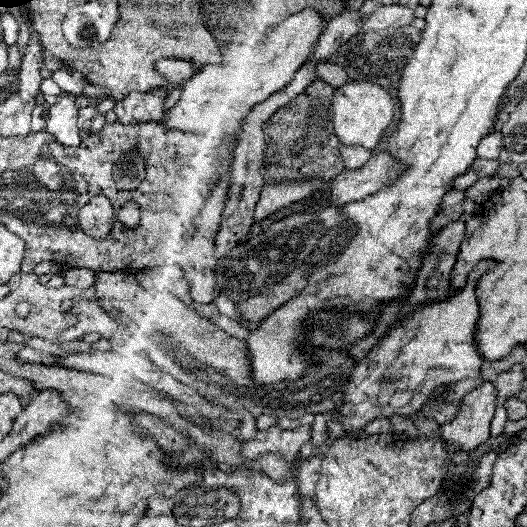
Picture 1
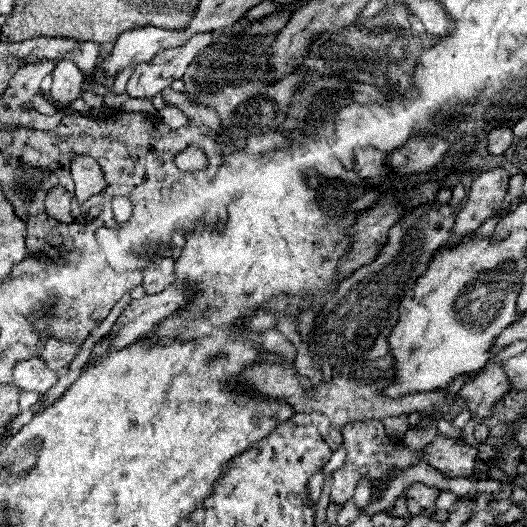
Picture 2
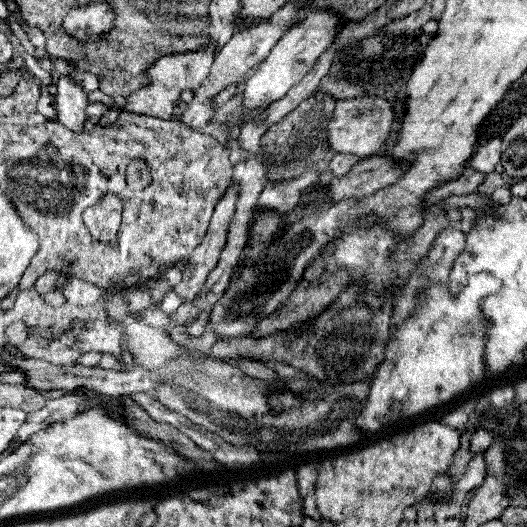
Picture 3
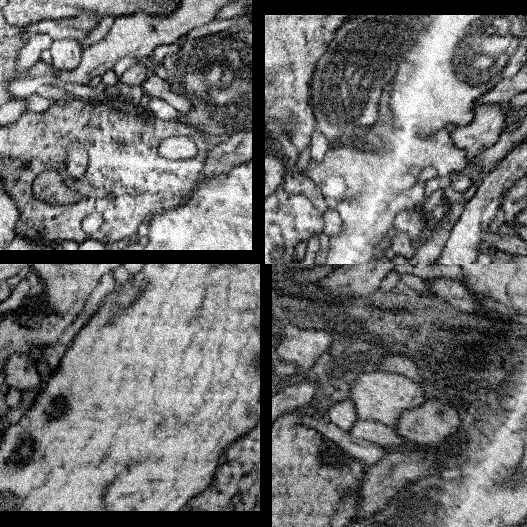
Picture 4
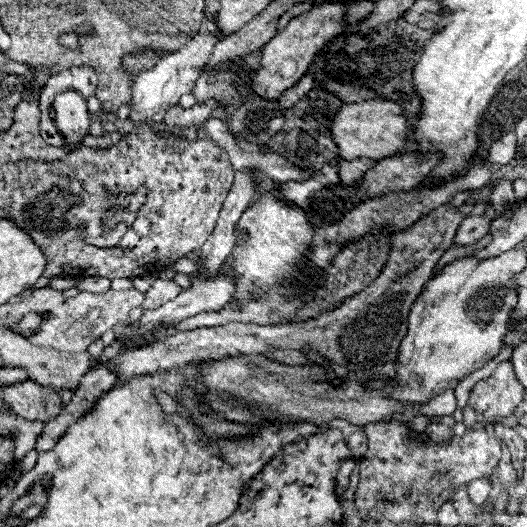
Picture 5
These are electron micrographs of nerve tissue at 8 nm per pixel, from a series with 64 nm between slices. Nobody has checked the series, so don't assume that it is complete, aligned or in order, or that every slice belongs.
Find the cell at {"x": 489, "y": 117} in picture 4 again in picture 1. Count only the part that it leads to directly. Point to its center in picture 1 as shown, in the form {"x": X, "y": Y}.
{"x": 469, "y": 431}

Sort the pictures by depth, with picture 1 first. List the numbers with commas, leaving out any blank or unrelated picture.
1, 3, 5, 2, 4

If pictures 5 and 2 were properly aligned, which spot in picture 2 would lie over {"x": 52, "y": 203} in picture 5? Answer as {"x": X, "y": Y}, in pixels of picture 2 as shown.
{"x": 29, "y": 174}

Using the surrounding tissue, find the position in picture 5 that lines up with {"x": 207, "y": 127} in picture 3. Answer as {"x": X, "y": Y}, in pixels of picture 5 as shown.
{"x": 205, "y": 134}

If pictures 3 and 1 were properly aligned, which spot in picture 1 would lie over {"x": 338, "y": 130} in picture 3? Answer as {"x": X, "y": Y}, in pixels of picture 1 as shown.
{"x": 347, "y": 120}

